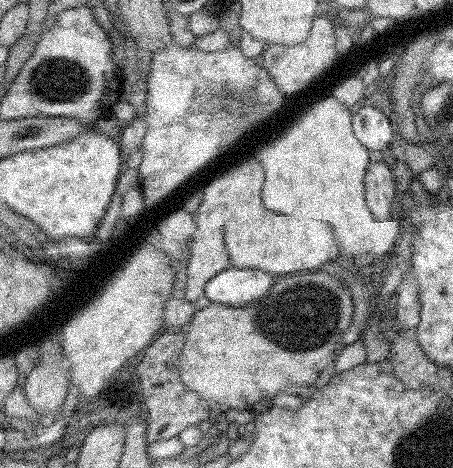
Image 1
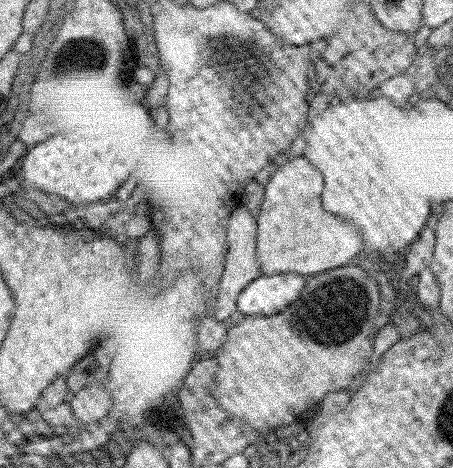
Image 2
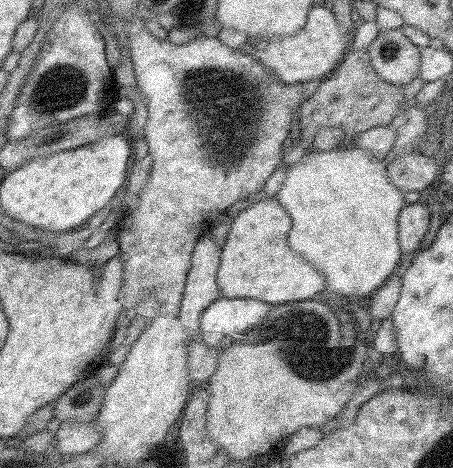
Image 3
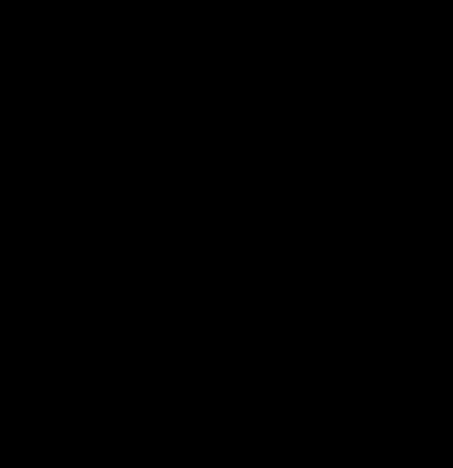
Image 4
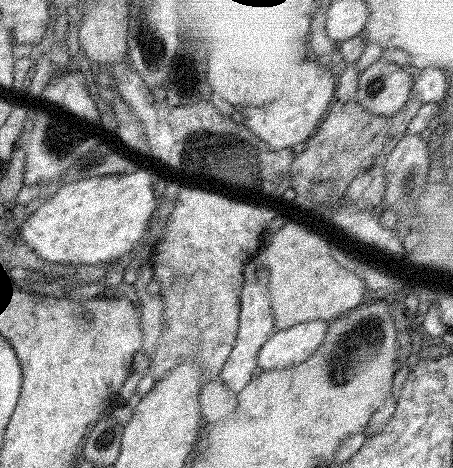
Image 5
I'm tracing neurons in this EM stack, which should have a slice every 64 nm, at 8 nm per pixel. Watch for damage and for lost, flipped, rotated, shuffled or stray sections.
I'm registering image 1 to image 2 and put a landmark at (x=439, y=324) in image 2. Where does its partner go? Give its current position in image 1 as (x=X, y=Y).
(x=411, y=353)

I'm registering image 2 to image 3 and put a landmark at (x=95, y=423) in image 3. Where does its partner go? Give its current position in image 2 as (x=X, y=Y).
(x=103, y=391)

